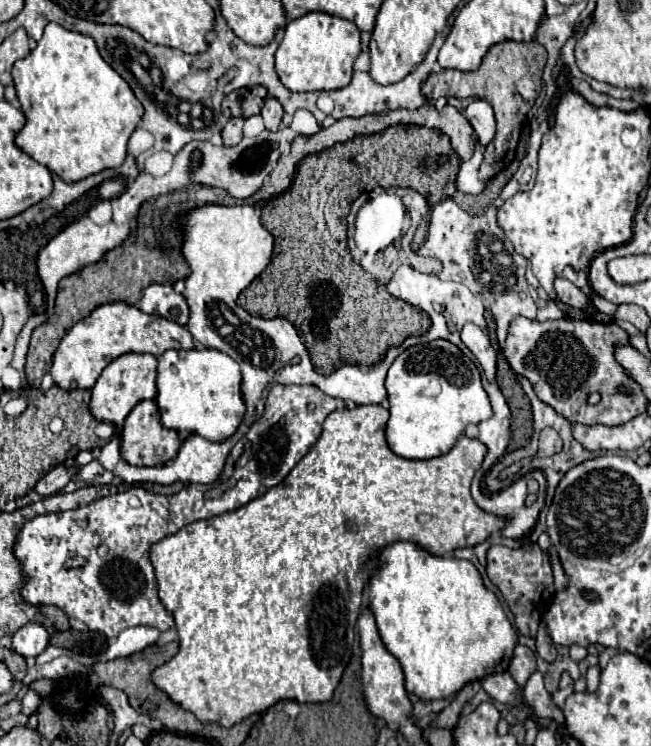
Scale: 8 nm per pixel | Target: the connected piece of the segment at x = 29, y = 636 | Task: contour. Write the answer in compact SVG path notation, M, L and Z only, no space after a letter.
M28 623L12 637L12 649L24 657L36 657L48 647L48 631L40 623Z

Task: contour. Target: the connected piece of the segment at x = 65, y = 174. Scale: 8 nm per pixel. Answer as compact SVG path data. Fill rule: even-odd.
M48 23L42 39L28 57L18 59L12 67L14 87L26 115L26 125L16 137L16 145L34 161L46 165L66 183L86 179L104 169L120 167L126 159L126 143L138 127L144 107L132 93L130 85L100 57L90 35L64 29L58 23Z

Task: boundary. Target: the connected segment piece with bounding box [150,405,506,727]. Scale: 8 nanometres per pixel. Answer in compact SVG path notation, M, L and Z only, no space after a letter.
M358 405L354 409L342 409L334 411L326 417L324 429L316 445L302 457L302 461L290 471L290 475L284 479L284 483L272 487L266 495L250 501L248 505L218 515L210 521L194 521L186 527L182 527L178 533L158 541L150 549L150 559L158 577L158 587L160 587L160 599L166 605L166 609L174 615L176 619L176 629L178 629L178 641L180 641L180 651L162 667L158 667L152 675L154 683L170 695L172 701L182 705L184 709L192 711L202 723L214 721L220 723L222 727L232 727L246 719L252 713L262 713L276 705L278 701L292 699L298 703L322 703L330 701L332 693L342 677L342 671L346 669L350 661L350 647L354 641L354 627L360 615L362 607L362 591L368 583L368 569L366 569L366 559L380 547L390 545L392 541L414 541L420 543L424 549L428 549L434 555L446 555L454 549L460 547L474 547L482 541L486 541L494 531L502 531L506 519L500 519L498 515L488 515L486 511L480 511L476 507L472 495L470 495L470 483L474 473L480 469L480 463L484 461L486 447L478 439L468 439L466 435L460 435L458 443L440 457L426 459L426 461L410 461L404 459L396 453L386 443L384 429L388 421L388 409L382 405Z

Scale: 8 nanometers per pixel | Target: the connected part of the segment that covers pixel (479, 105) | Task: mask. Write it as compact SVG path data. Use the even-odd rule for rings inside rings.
M476 99L464 109L464 115L472 123L474 131L478 133L480 145L488 145L492 141L492 137L494 137L494 131L496 131L492 105L488 101L484 101L484 99Z

